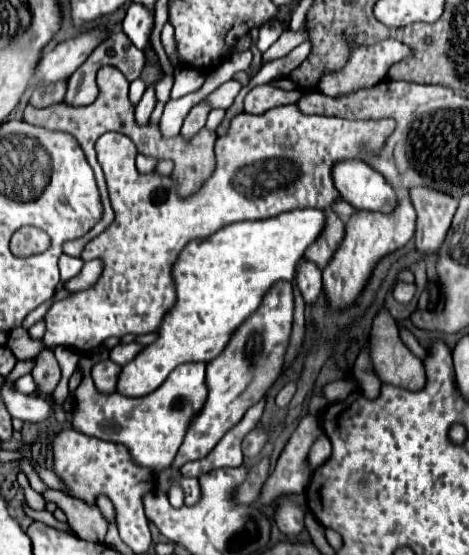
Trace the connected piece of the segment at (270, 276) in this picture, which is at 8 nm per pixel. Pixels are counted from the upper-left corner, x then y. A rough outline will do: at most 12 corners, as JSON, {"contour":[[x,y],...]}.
{"contour":[[297,209],[187,243],[175,309],[123,367],[149,395],[209,363],[327,225]]}

